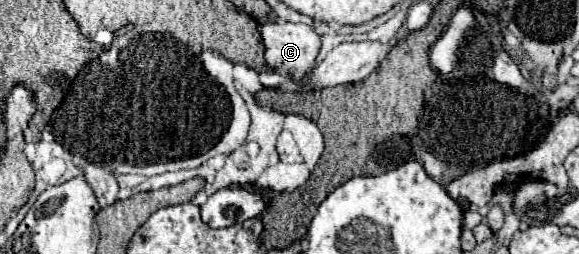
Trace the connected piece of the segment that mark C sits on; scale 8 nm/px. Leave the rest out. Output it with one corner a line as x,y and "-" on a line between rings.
268,22
268,24
260,24
258,30
262,34
262,42
266,48
264,60
280,76
300,80
300,78
304,78
306,70
310,70
310,66
314,66
316,54
320,50
320,36
310,26
294,24
294,22

